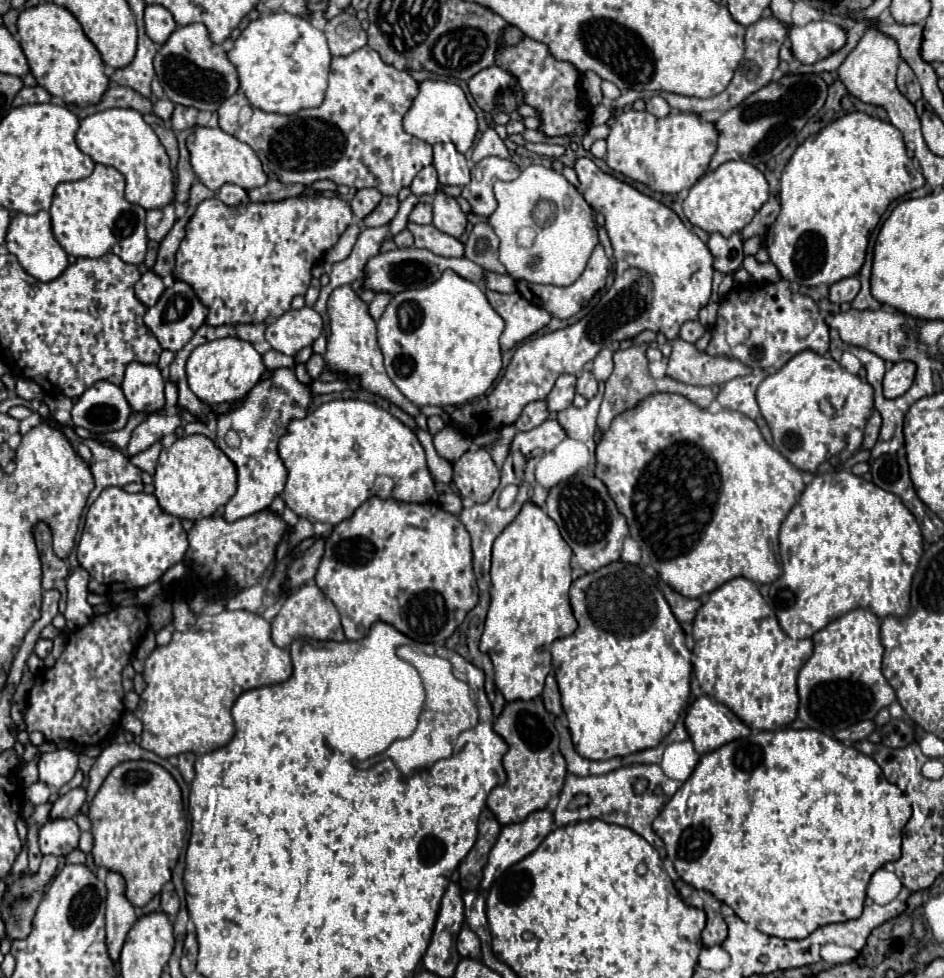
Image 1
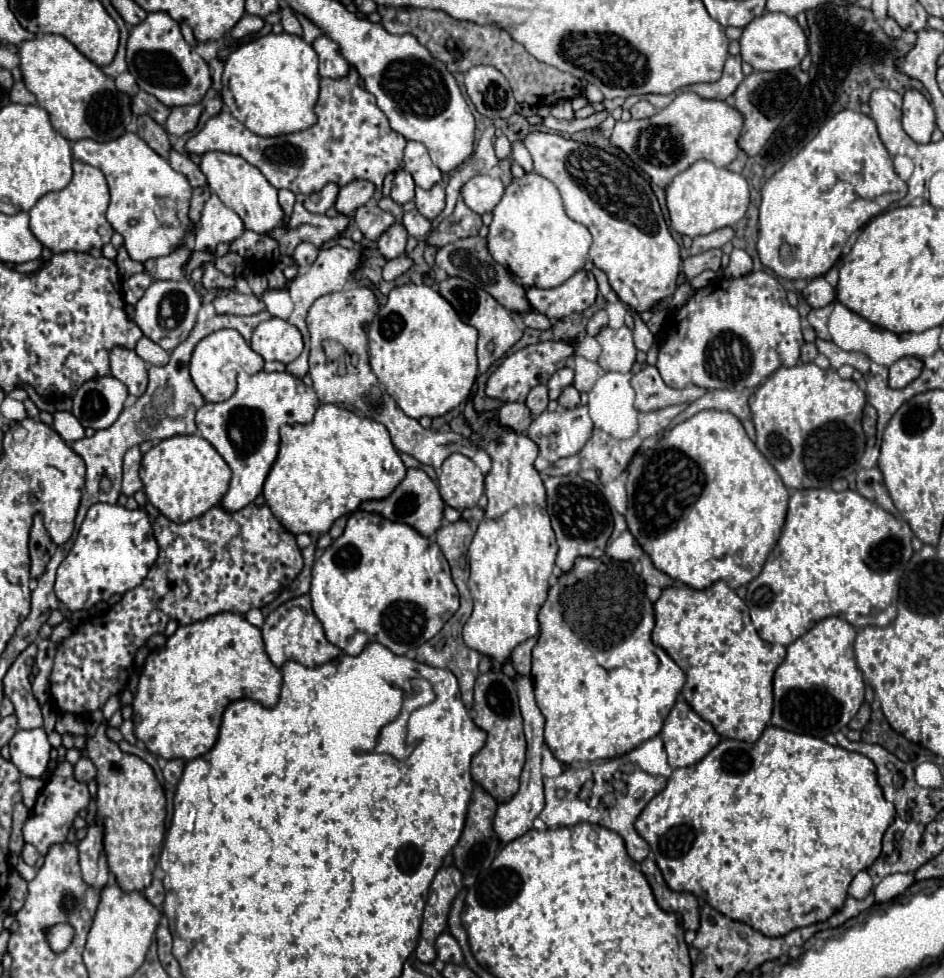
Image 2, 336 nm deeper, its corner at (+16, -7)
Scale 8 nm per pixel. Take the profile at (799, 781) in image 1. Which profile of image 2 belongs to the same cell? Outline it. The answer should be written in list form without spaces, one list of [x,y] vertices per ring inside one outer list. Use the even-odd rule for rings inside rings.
[[[768,725],[756,743],[734,743],[734,739],[722,739],[722,743],[716,745],[716,749],[712,749],[700,763],[684,769],[674,769],[674,773],[668,777],[664,791],[660,791],[636,819],[636,831],[648,841],[652,853],[656,855],[656,863],[672,891],[694,893],[726,917],[742,921],[758,929],[766,937],[782,937],[792,929],[826,921],[842,907],[854,875],[870,867],[880,855],[882,835],[892,825],[894,815],[894,805],[884,799],[882,787],[876,781],[876,767],[866,755],[842,749],[840,745],[830,745],[824,739],[812,735],[800,735]]]

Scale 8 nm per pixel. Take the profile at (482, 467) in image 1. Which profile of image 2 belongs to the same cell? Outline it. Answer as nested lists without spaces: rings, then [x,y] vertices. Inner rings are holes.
[[[454,453],[444,461],[440,471],[442,475],[438,475],[438,485],[442,483],[440,495],[444,503],[458,511],[476,507],[480,495],[484,493],[484,475],[474,461]]]

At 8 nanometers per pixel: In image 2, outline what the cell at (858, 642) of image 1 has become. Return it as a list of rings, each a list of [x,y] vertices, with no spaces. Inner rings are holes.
[[[826,617],[792,645],[788,645],[786,659],[778,665],[774,673],[774,711],[770,721],[772,725],[794,733],[824,737],[826,733],[836,733],[850,723],[850,719],[864,703],[864,679],[854,657],[854,637],[856,629],[848,621],[840,617]]]

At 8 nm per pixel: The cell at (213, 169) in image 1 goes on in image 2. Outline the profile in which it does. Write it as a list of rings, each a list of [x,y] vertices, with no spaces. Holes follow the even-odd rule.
[[[212,151],[202,155],[200,169],[206,175],[210,189],[220,197],[220,201],[224,201],[224,205],[228,205],[232,211],[240,215],[246,229],[252,229],[256,233],[268,233],[270,229],[284,223],[286,215],[278,203],[276,189],[254,165],[246,163],[242,157],[228,155],[222,151]]]

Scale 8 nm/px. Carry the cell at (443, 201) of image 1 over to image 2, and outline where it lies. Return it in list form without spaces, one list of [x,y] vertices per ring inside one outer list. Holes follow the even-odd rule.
[[[436,183],[432,189],[420,189],[416,187],[416,209],[426,217],[426,219],[434,219],[442,213],[444,209],[444,189]]]

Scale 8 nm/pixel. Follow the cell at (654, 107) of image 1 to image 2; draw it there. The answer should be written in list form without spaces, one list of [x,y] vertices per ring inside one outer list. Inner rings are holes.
[[[642,99],[630,107],[630,113],[632,113],[632,119],[646,119],[646,117],[652,117],[656,113],[656,109],[648,101]]]

